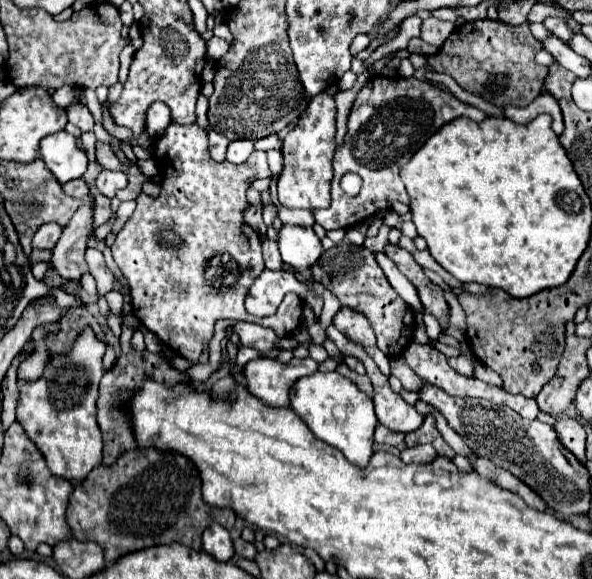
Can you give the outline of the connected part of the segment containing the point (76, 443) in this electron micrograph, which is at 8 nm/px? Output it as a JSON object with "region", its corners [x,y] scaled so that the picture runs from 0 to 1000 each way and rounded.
{"region":[[[145,566],[139,580],[132,580],[132,594],[111,615],[88,615],[74,646],[61,660],[30,663],[30,705],[27,729],[37,732],[44,753],[64,770],[74,784],[74,794],[91,815],[91,822],[105,822],[111,829],[142,829],[155,808],[172,801],[172,753],[162,729],[162,691],[166,691],[166,663],[172,653],[172,615],[179,608],[179,594],[159,580],[155,566]]]}

